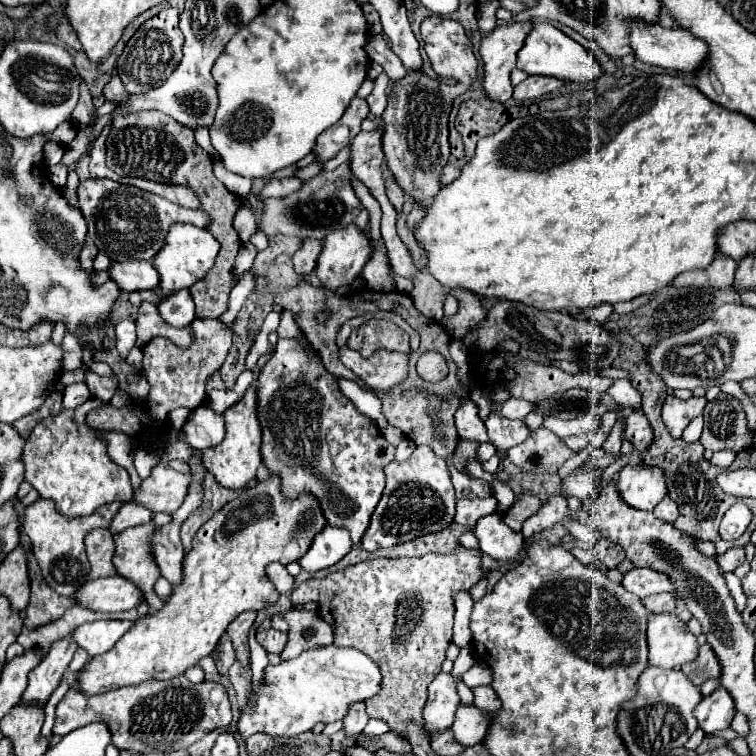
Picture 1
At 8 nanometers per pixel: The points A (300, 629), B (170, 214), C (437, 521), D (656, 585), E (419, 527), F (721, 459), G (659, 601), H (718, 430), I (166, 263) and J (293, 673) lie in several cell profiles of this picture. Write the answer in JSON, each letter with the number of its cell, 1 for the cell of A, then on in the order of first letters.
{"A":1,"B":2,"C":3,"D":4,"E":3,"F":5,"G":6,"H":7,"I":8,"J":9}

